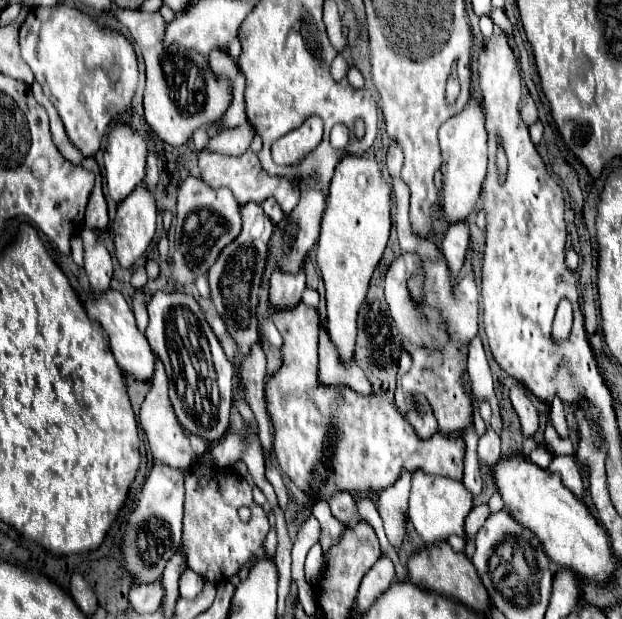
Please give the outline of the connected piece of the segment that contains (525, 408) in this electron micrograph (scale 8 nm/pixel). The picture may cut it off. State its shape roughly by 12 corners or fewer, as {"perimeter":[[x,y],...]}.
{"perimeter":[[524,387],[510,389],[510,401],[520,417],[524,437],[538,429],[538,411]]}

